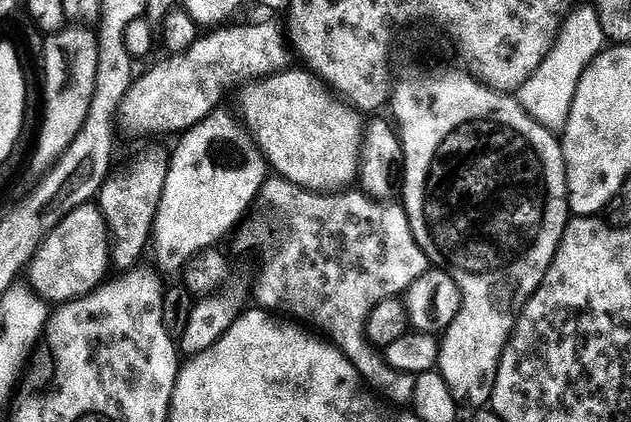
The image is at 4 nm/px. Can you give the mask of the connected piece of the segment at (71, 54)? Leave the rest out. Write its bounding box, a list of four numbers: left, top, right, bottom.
[34,27,98,174]

